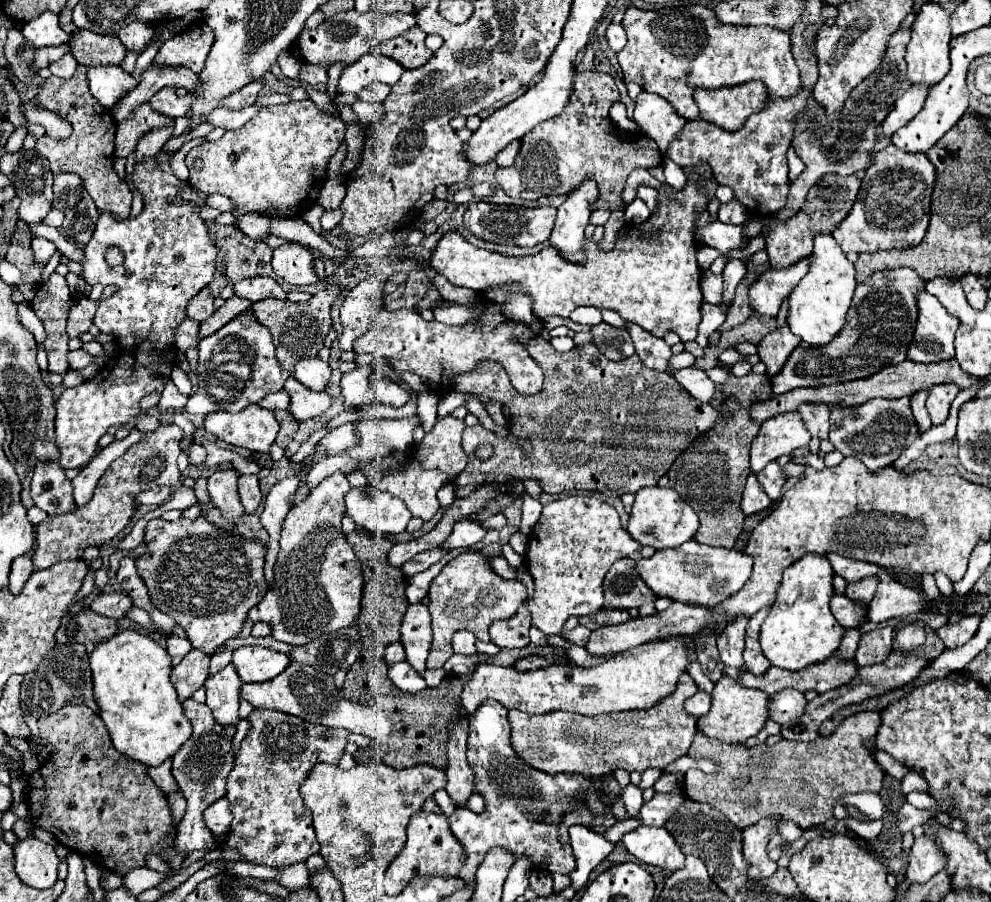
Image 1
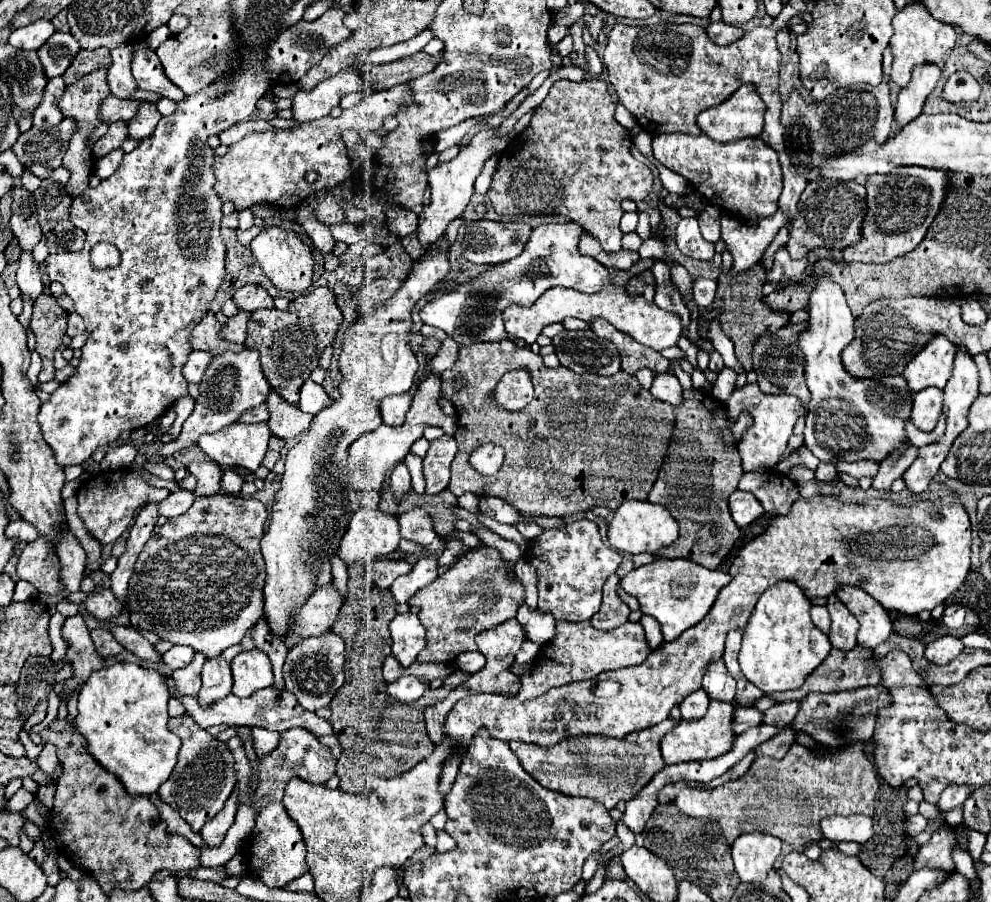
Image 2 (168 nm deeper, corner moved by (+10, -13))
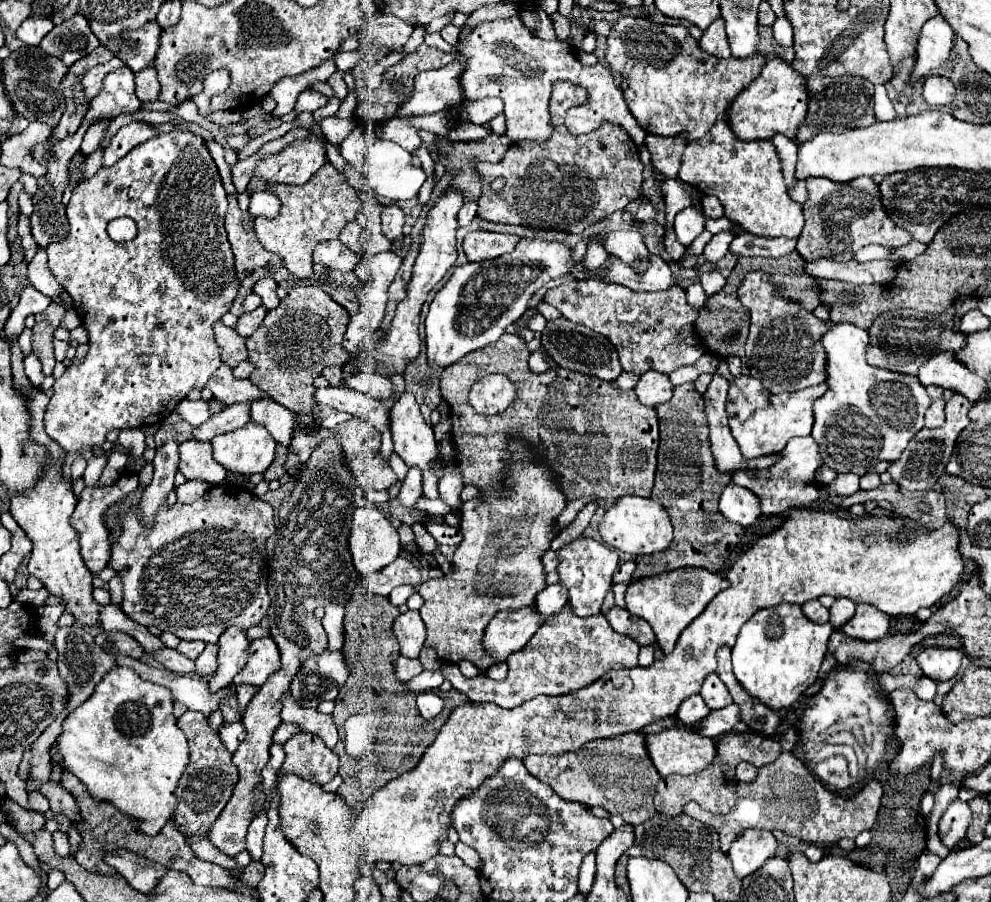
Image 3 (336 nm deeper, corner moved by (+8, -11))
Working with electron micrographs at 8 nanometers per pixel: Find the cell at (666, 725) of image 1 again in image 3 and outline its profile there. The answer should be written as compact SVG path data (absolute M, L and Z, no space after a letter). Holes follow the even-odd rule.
M640 732L594 740L576 752L560 756L526 756L524 766L534 778L548 784L560 798L582 806L600 806L612 816L622 816L622 820L630 826L638 826L656 814L652 800L660 774L654 770L644 744L644 734Z

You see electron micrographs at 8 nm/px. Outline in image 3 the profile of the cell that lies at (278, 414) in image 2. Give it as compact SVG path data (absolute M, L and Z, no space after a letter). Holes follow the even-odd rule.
M272 398L256 400L250 406L250 420L256 422L256 424L262 424L278 444L290 446L294 412L290 412L288 408L280 406Z

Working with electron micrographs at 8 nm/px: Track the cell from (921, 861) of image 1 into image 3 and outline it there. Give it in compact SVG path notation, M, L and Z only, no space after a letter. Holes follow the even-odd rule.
M962 800L950 802L946 812L940 818L940 828L938 828L942 844L952 850L958 844L958 840L966 836L970 820L972 820L972 812L968 802L962 802Z

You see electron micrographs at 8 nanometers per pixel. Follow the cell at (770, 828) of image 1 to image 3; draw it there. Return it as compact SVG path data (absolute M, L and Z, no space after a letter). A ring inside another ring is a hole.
M746 830L730 846L728 858L732 860L734 874L738 878L746 878L756 872L768 858L776 854L776 838L766 830Z

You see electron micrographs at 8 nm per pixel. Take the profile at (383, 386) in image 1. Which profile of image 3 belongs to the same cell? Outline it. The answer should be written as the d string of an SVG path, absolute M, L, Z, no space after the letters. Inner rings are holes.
M408 392L394 402L390 410L390 428L392 428L392 440L394 440L394 452L406 462L408 468L416 466L422 470L422 484L424 484L424 496L426 498L438 498L438 480L442 478L442 466L438 464L438 444L434 438L432 428L424 422L418 402L414 400L412 392Z

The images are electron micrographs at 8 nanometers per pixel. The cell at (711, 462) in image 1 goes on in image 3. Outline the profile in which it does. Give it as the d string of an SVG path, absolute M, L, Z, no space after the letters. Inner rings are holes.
M682 384L674 388L674 394L666 404L656 406L656 414L660 420L660 448L652 500L660 502L668 510L674 526L674 540L664 552L638 556L632 580L686 566L702 566L710 572L720 572L728 554L738 546L744 528L722 518L722 514L718 512L718 496L724 490L724 484L730 482L730 476L720 476L714 466L704 398L694 388L694 384Z

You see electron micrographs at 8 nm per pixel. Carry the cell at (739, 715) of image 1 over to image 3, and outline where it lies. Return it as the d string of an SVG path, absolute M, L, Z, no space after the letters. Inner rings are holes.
M666 728L662 732L650 734L644 738L646 740L646 750L650 754L650 760L654 762L658 774L662 778L670 776L670 774L694 774L694 772L702 772L710 760L714 760L714 740L694 734L688 728Z

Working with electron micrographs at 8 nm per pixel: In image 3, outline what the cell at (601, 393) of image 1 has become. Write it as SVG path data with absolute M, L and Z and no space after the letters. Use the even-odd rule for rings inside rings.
M502 334L500 340L494 344L474 350L458 364L450 364L442 372L442 398L450 404L450 418L452 418L452 438L458 446L458 462L462 470L464 484L472 484L476 488L500 488L502 484L502 452L506 448L508 434L522 434L526 436L528 444L542 456L546 456L546 464L556 472L556 480L560 482L562 492L568 500L596 496L600 500L616 500L624 494L648 498L654 486L654 472L656 472L656 452L658 452L658 416L656 410L650 406L642 406L636 398L634 390L620 392L612 382L578 374L564 368L554 368L542 374L532 374L528 370L528 356L530 350L526 342L514 334ZM486 374L504 374L518 386L518 402L510 404L506 412L484 416L472 412L468 402L468 392L472 384Z

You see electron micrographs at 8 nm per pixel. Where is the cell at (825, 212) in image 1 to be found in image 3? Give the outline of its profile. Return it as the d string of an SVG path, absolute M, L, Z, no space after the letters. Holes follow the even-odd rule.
M860 176L852 182L838 184L826 178L810 178L808 184L808 200L804 208L804 230L798 238L796 250L808 262L818 258L830 260L852 260L854 254L868 244L882 244L888 248L900 248L912 242L910 232L896 226L880 198L880 188L874 178Z

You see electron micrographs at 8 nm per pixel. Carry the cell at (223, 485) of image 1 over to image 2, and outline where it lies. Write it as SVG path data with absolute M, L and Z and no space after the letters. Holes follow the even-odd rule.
M190 462L188 472L198 478L198 486L194 490L196 496L214 496L220 488L222 470L214 462Z

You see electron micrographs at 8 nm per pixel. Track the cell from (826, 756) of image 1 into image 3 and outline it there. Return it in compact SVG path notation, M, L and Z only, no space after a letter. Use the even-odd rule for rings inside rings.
M782 752L778 760L768 766L762 766L758 778L754 782L740 782L736 792L736 806L726 816L716 816L700 808L696 802L688 802L684 812L694 820L712 826L720 838L720 850L726 854L734 838L740 830L756 828L756 830L780 830L784 834L796 836L806 844L830 844L842 838L854 840L862 830L870 830L876 822L878 806L880 806L882 786L878 780L866 784L858 794L850 800L830 792L824 784L820 784L814 774L800 762L792 752Z

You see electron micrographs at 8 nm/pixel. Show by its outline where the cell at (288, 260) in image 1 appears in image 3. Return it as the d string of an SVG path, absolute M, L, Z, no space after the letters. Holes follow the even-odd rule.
M326 162L326 168L322 172L316 172L308 184L302 186L286 186L286 184L268 184L268 192L278 196L282 208L276 218L264 218L258 216L256 222L256 236L262 242L262 246L274 254L278 254L286 268L296 278L310 278L312 276L312 252L320 242L338 238L340 230L346 226L346 222L356 218L358 208L362 208L362 202L354 188L346 184L344 174L340 174L332 162Z

